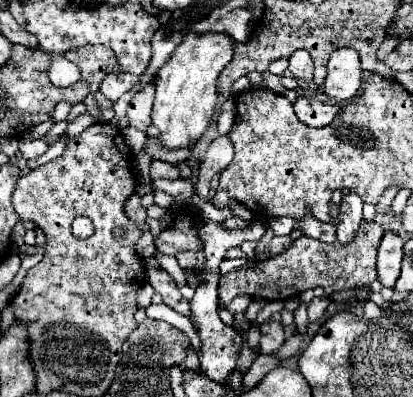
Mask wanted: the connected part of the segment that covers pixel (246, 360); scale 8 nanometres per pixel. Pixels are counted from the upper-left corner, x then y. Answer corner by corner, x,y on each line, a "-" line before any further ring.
243,344
241,354
239,354
239,360
237,360
237,370
239,370
239,372
245,372
245,370
253,364
255,358
257,358
257,352
251,350
247,344

